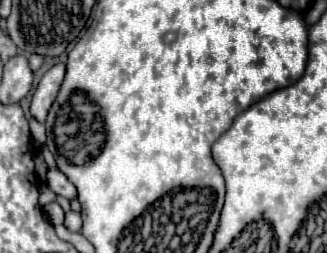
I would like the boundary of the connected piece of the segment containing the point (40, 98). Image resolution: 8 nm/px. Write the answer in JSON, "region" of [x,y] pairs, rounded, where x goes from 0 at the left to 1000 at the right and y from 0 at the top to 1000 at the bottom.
{"region":[[[187,245],[138,285],[138,300],[125,308],[125,324],[101,372],[101,395],[95,395],[95,458],[107,474],[138,482],[144,443],[174,387],[174,364],[187,348],[193,308],[199,308],[199,253],[187,253]]]}

